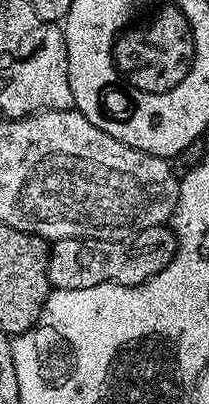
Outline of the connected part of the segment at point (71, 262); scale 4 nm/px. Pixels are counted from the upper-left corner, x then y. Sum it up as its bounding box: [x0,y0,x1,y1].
[48,224,176,290]

